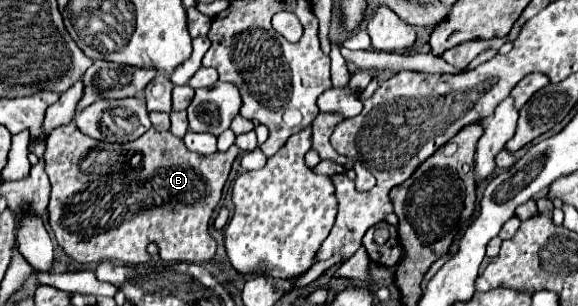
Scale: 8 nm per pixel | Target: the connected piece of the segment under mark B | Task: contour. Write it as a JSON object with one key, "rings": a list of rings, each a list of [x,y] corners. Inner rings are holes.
{"rings":[[[75,123],[71,125],[63,125],[63,127],[55,127],[47,139],[47,153],[45,153],[45,161],[47,161],[47,175],[51,179],[51,201],[49,201],[49,225],[57,237],[57,243],[63,247],[63,251],[79,261],[79,263],[99,263],[99,261],[123,261],[123,263],[147,263],[149,261],[149,253],[147,253],[147,245],[149,243],[157,243],[159,247],[159,257],[163,261],[189,261],[189,263],[211,263],[213,257],[215,257],[215,249],[217,249],[217,243],[213,241],[213,237],[209,235],[207,231],[207,225],[209,225],[209,219],[211,219],[211,213],[213,209],[217,207],[219,199],[221,199],[221,191],[223,191],[223,185],[229,177],[229,171],[231,171],[231,165],[237,157],[239,149],[233,145],[229,147],[225,153],[213,153],[213,155],[199,155],[199,153],[193,153],[185,147],[183,139],[175,137],[171,131],[155,131],[155,129],[149,129],[147,133],[143,133],[139,139],[135,141],[129,141],[129,143],[105,143],[105,141],[97,141],[97,139],[91,139],[87,137],[85,133],[81,133]],[[135,205],[155,205],[155,207],[139,207],[137,211]]]}

